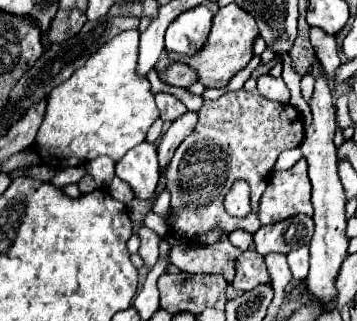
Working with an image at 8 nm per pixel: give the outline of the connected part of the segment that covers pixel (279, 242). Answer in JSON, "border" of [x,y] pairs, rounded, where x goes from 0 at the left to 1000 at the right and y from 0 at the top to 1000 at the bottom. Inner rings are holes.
{"border":[[[821,670],[765,701],[731,707],[714,732],[714,776],[731,794],[754,788],[810,788],[832,769],[866,763],[877,732],[877,682],[866,670]]]}

